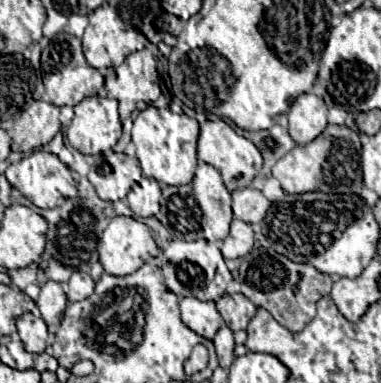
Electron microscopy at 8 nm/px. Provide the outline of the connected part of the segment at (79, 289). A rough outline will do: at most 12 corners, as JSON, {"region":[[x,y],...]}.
{"region":[[75,272],[65,284],[69,302],[93,294],[95,282],[87,272]]}

